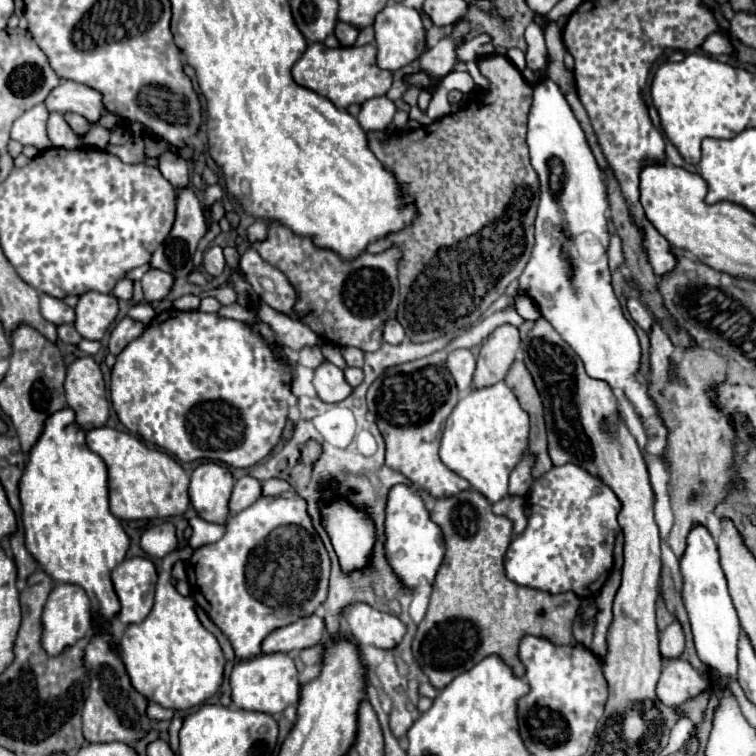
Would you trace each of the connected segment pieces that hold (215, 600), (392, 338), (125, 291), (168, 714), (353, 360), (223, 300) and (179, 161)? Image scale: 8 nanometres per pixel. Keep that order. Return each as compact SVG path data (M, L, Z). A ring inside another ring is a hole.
M296 492L262 496L246 510L232 514L224 526L226 532L218 542L204 544L192 552L190 560L186 562L186 572L192 586L190 596L228 636L236 658L246 660L260 656L260 644L272 630L314 614L314 610L326 600L330 556L312 526L306 500Z
M388 320L384 324L384 332L382 332L382 338L384 342L388 344L400 344L406 336L404 336L404 328L400 328L400 322L398 320Z
M130 278L120 280L120 284L116 284L114 288L114 296L122 298L122 300L131 300L133 295L133 281Z
M152 702L152 706L148 706L148 716L154 720L170 720L174 716L174 710L168 710L168 708Z
M342 348L342 356L348 366L364 366L364 352L360 352L358 348Z
M232 284L228 286L222 286L222 288L212 288L212 290L204 290L198 294L198 298L206 298L206 296L212 296L216 298L222 306L228 306L228 304L234 304L236 302L236 292L232 288Z
M166 150L164 154L160 154L158 168L164 174L164 178L172 182L174 188L180 188L180 184L188 184L188 168L184 158L178 152Z

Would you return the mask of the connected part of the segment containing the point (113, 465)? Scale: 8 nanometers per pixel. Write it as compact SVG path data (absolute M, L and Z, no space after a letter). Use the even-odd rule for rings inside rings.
M102 426L86 434L88 448L98 454L108 468L108 502L110 512L120 520L150 520L184 514L188 498L188 474L166 452L148 448L132 434Z

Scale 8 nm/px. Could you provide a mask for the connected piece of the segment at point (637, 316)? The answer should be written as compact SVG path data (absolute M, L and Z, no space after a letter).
M636 296L628 298L628 310L630 310L630 314L632 314L634 322L636 322L636 324L638 324L642 330L646 330L646 332L650 334L652 324L654 324L652 314L650 314L650 312L644 308L644 304L640 304L640 300L636 300Z

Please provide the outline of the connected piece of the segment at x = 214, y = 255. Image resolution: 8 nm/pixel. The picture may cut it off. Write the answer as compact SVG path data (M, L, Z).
M212 246L206 250L204 254L204 270L210 274L210 276L220 276L226 268L226 262L224 262L224 254L222 254L222 248L220 246Z

